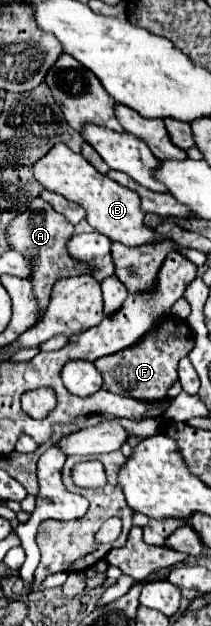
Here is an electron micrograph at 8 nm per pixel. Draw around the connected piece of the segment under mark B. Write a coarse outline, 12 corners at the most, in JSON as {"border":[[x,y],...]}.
{"border":[[56,143],[34,179],[128,247],[164,239],[134,191]]}

